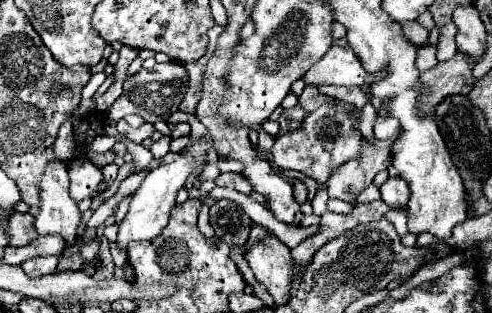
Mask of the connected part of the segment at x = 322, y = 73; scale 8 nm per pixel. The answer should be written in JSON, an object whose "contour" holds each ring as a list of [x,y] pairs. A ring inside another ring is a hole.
{"contour":[[[332,45],[330,51],[308,69],[304,75],[306,83],[312,85],[372,85],[376,79],[384,77],[384,69],[376,73],[368,73],[360,57],[350,47]]]}

